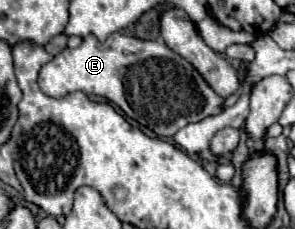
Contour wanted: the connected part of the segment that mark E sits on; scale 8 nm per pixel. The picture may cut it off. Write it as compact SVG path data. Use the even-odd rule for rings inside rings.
M120 32L112 34L106 42L86 36L78 48L62 50L52 62L42 66L38 84L52 98L62 98L76 90L102 96L160 138L172 138L186 124L200 122L224 110L224 98L210 88L186 58L170 50L164 42L138 40Z

